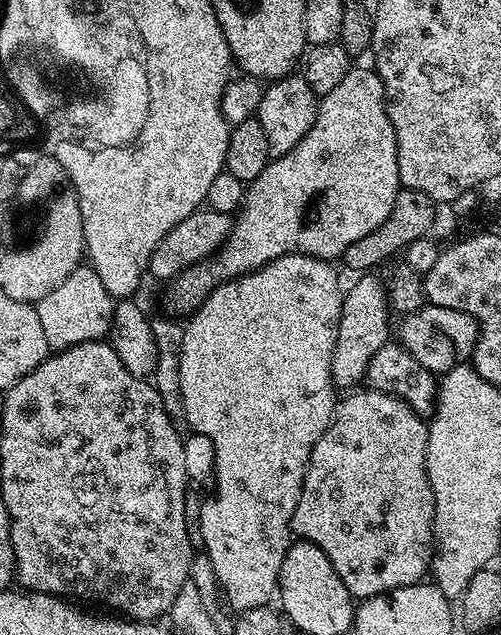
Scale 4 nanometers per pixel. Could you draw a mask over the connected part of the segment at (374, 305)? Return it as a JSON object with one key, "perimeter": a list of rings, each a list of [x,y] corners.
{"perimeter":[[[367,272],[356,277],[359,279],[351,287],[346,287],[343,295],[343,307],[337,328],[337,344],[333,344],[331,361],[331,383],[343,392],[358,387],[366,379],[369,360],[373,360],[373,356],[377,356],[377,352],[389,342],[387,287],[382,277],[374,278],[375,276],[374,273]]]}

